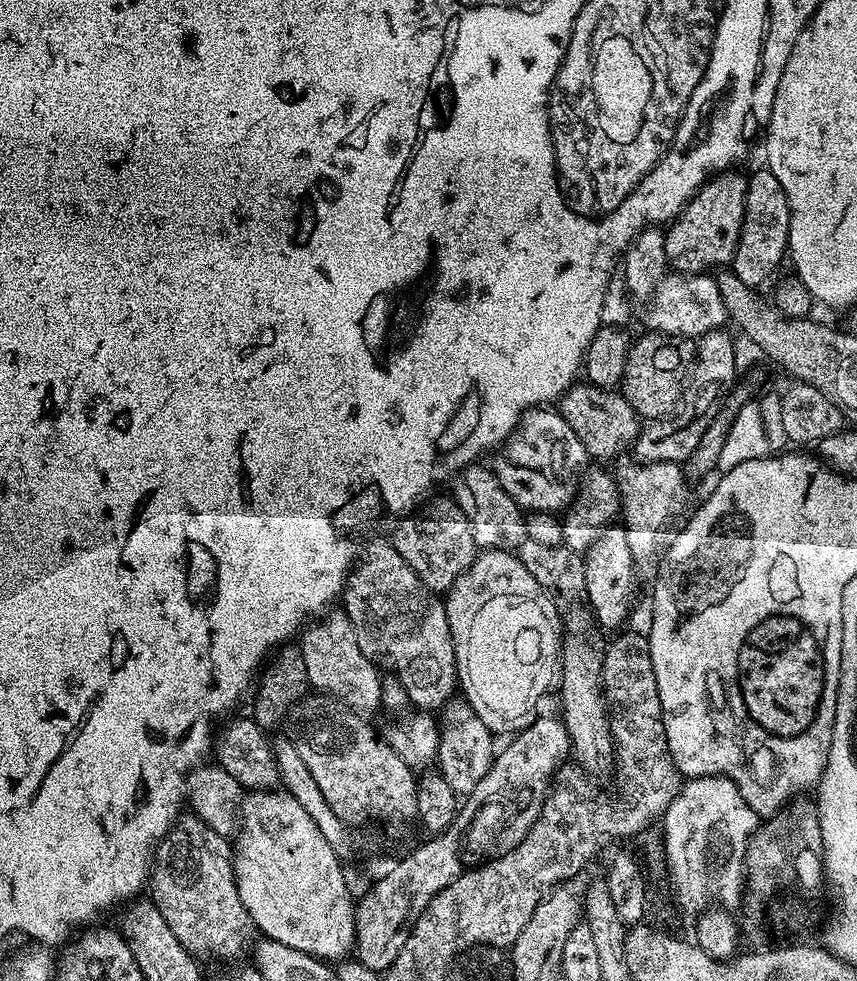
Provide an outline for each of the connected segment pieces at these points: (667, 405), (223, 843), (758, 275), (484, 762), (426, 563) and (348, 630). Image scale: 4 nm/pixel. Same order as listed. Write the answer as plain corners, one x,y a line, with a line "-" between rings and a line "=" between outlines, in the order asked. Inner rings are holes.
655,330
647,333
640,341
628,349
622,394
626,402
636,411
637,416
648,422
671,417
676,411
680,397
684,394
686,381
696,360
697,341
692,338
668,336
=
181,815
157,844
150,869
150,892
151,888
152,903
156,905
162,918
166,918
166,926
174,930
174,938
182,942
191,956
221,956
224,960
232,960
243,954
244,947
246,952
249,947
248,928
251,929
253,923
248,917
246,906
242,906
242,898
238,898
233,845
229,837
210,830
210,826
206,826
206,822
199,816
=
760,166
756,173
748,176
748,189
744,202
744,217
742,218
742,230
738,238
736,253
730,265
731,271
746,285
747,288
759,289
759,284
764,284
776,272
780,263
785,263
788,251
788,235
790,234
790,206
786,198
786,190
782,190
782,182
774,178
774,174
766,166
=
463,698
449,700
441,709
436,764
446,784
457,796
467,796
486,776
496,755
494,736
=
452,498
435,500
428,502
433,504
425,503
425,508
421,507
415,514
405,515
390,535
390,543
398,550
398,554
402,554
402,558
406,558
410,570
418,574
418,578
429,590
444,594
474,562
478,547
474,530
456,502
=
343,610
327,613
313,628
305,627
304,641
298,644
302,658
306,662
308,683
313,689
321,688
332,696
337,696
341,705
347,706
357,714
377,711
380,705
381,673
377,665
358,650
358,638
354,638
354,626
-
308,628
308,629
307,629
-
377,672
377,673
376,673

